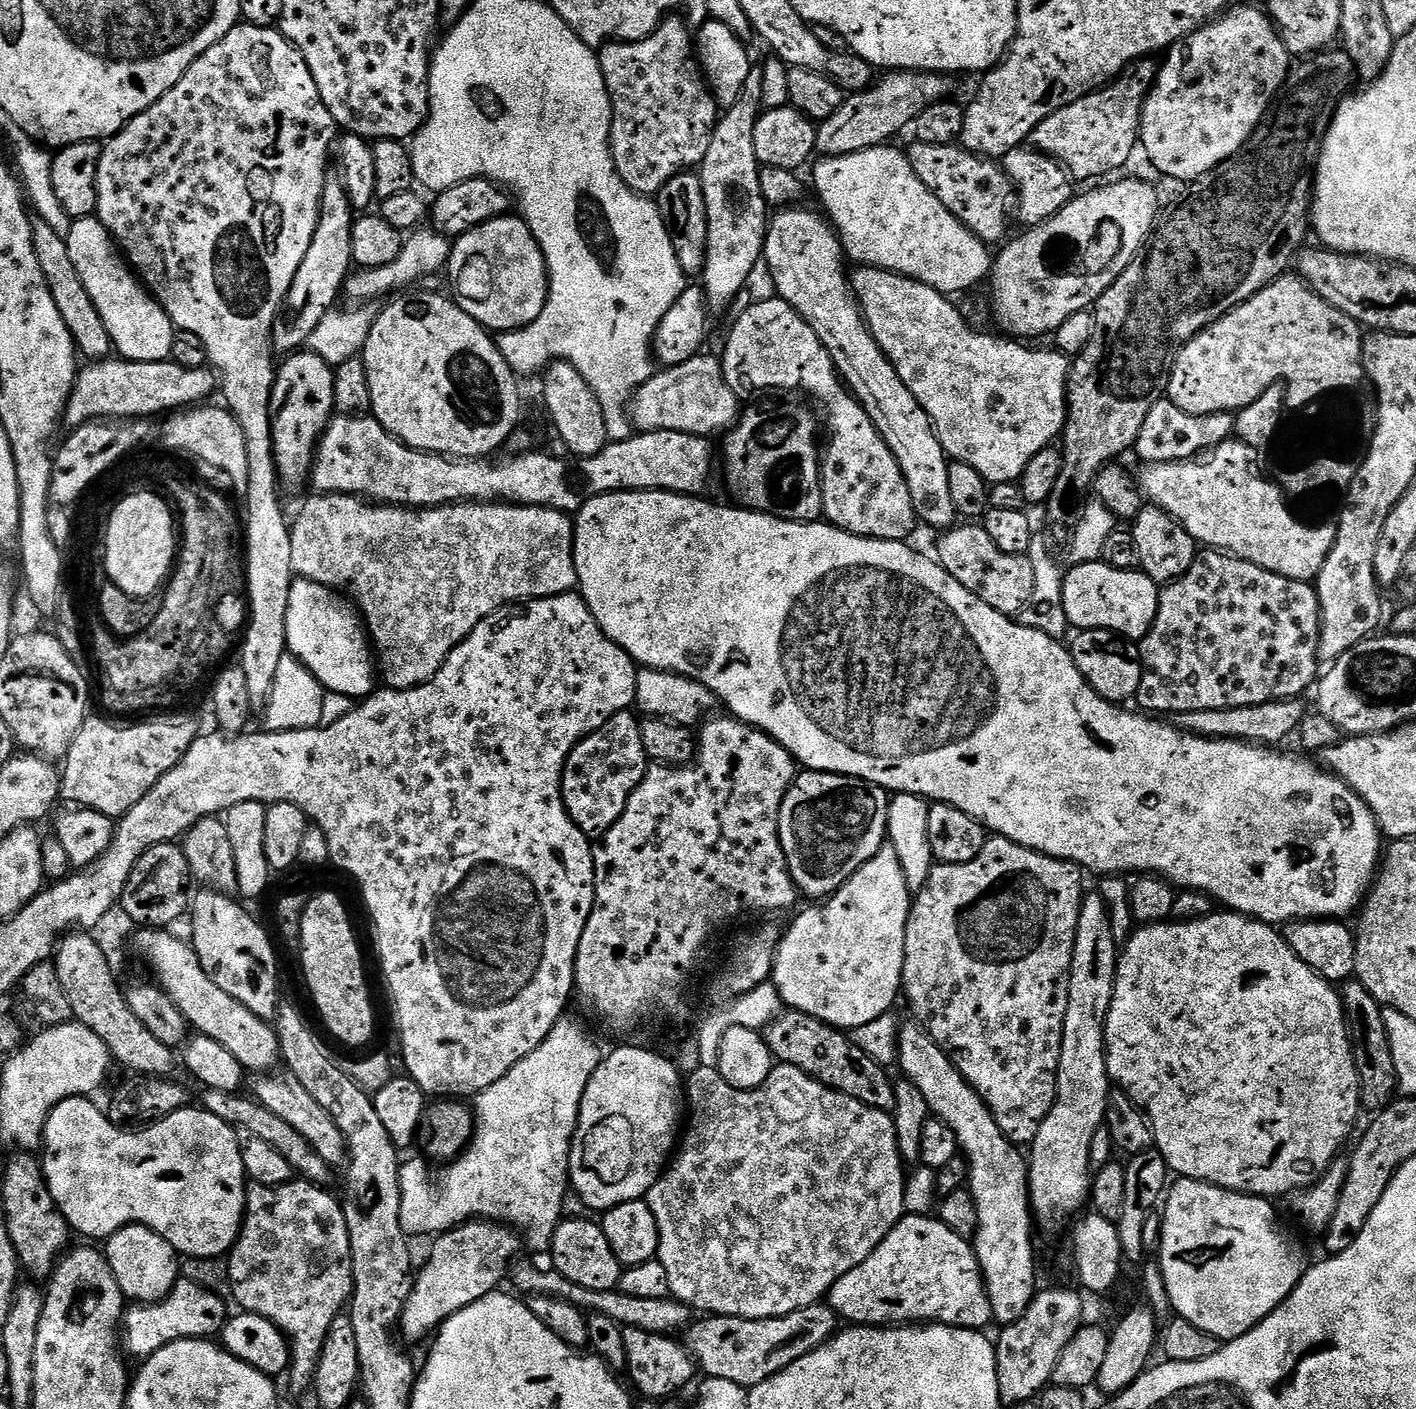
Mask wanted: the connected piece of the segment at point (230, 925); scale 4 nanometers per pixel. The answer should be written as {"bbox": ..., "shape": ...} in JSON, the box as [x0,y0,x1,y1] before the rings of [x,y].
{"bbox":[190,887,282,1022],"shape":[[[205,887],[197,891],[190,900],[190,943],[201,970],[215,982],[218,990],[226,990],[226,994],[242,1002],[250,1014],[272,1022],[282,1007],[276,952],[272,949],[272,940],[267,930],[243,906],[239,899],[212,888]]]}

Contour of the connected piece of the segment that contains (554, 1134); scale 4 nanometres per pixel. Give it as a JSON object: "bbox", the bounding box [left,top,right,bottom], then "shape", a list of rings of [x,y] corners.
{"bbox":[400,1018,602,1253],"shape":[[[562,1018],[550,1030],[550,1034],[546,1034],[546,1038],[536,1047],[533,1052],[526,1054],[526,1058],[522,1058],[522,1062],[518,1062],[512,1069],[502,1078],[498,1078],[498,1082],[494,1082],[494,1086],[490,1086],[486,1090],[482,1090],[479,1096],[474,1100],[474,1127],[472,1130],[472,1141],[468,1143],[467,1148],[447,1165],[448,1168],[440,1177],[437,1178],[436,1184],[432,1181],[432,1172],[428,1169],[429,1161],[424,1160],[408,1160],[405,1159],[400,1165],[400,1228],[405,1236],[415,1238],[415,1236],[435,1237],[442,1232],[448,1232],[452,1228],[457,1228],[460,1224],[467,1224],[470,1220],[478,1220],[481,1218],[495,1218],[497,1221],[503,1222],[511,1226],[522,1237],[523,1243],[528,1244],[536,1252],[547,1253],[552,1247],[552,1239],[554,1238],[554,1230],[558,1227],[563,1217],[563,1200],[570,1192],[570,1177],[568,1175],[568,1163],[570,1162],[570,1154],[572,1153],[572,1139],[576,1133],[576,1123],[580,1121],[580,1103],[582,1102],[582,1094],[586,1090],[586,1086],[590,1082],[590,1078],[594,1074],[594,1070],[598,1070],[602,1059],[602,1051],[569,1018]]]}

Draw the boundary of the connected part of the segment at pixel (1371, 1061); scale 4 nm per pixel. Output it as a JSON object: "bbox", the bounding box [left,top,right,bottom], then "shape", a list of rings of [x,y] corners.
{"bbox":[1343,982,1398,1114],"shape":[[[1359,982],[1343,985],[1344,1015],[1348,1017],[1348,1035],[1352,1037],[1352,1053],[1360,1075],[1360,1098],[1365,1109],[1379,1114],[1397,1099],[1398,1085],[1394,1070],[1394,1054],[1390,1054],[1390,1038],[1386,1034],[1386,1022],[1382,1022],[1384,1008]]]}

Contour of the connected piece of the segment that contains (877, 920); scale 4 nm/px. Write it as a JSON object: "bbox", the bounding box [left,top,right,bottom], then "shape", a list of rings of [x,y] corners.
{"bbox":[770,842,913,1030],"shape":[[[886,842],[878,850],[878,854],[874,854],[874,858],[870,858],[868,861],[866,861],[863,866],[861,866],[861,868],[859,868],[859,870],[857,870],[857,872],[853,874],[853,876],[851,876],[851,878],[847,880],[846,883],[844,883],[844,885],[840,887],[838,891],[835,892],[833,896],[829,896],[827,901],[821,903],[819,906],[812,906],[816,908],[806,909],[805,912],[802,913],[801,916],[798,917],[797,920],[789,926],[788,932],[786,928],[786,931],[783,933],[780,944],[776,948],[776,960],[772,964],[772,974],[770,977],[770,982],[778,990],[781,1001],[783,1001],[783,1003],[787,1005],[787,1007],[793,1012],[805,1012],[806,1014],[810,1014],[814,1018],[818,1018],[821,1022],[823,1022],[823,1024],[827,1024],[829,1028],[839,1028],[841,1030],[851,1030],[856,1027],[865,1026],[865,1024],[867,1024],[868,1022],[873,1022],[874,1019],[881,1018],[882,1015],[891,1013],[894,1008],[892,1007],[892,1003],[895,1002],[896,996],[898,1000],[898,997],[901,995],[902,992],[902,981],[904,979],[904,955],[906,954],[906,922],[908,921],[908,915],[910,914],[910,910],[912,909],[913,899],[913,893],[909,892],[908,887],[906,886],[906,874],[902,874],[902,862],[898,860],[898,853],[894,850],[894,846],[892,844]]]}

